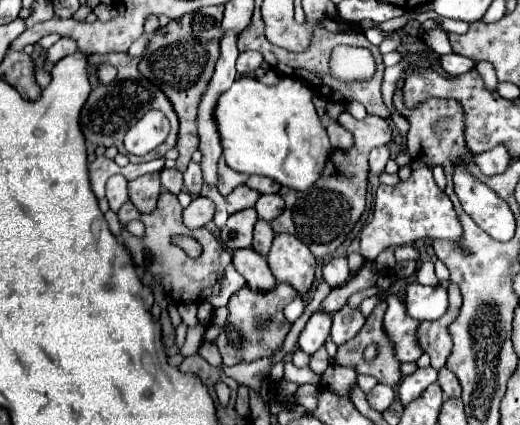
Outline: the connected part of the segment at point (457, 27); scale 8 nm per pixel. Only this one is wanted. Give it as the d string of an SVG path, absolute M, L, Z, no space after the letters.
M444 20L442 22L442 28L444 32L456 32L456 34L464 34L468 30L468 22L462 22L462 20Z

